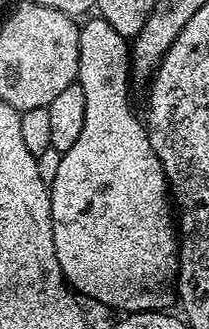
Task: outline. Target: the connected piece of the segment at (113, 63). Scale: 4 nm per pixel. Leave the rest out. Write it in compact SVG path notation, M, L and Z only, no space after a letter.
M90 16L81 23L78 31L80 36L80 64L76 85L84 88L84 129L76 144L62 154L60 168L57 169L56 180L48 186L50 207L52 208L52 232L56 244L56 260L60 260L62 276L67 286L81 297L100 300L100 304L108 304L115 312L137 312L139 310L161 310L173 307L176 302L176 283L178 280L178 244L180 235L176 229L176 214L172 209L172 195L166 181L166 173L152 148L150 138L141 117L134 115L130 107L130 82L132 83L132 50L127 39L116 32L101 16Z

